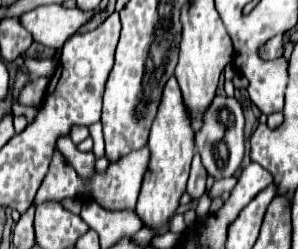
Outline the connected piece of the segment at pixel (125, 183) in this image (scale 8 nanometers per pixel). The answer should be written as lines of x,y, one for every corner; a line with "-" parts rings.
142,147
138,151
132,151
128,155
124,155
122,159
114,161
108,165
108,169
104,173
96,173
90,177
90,179
84,179
80,177
74,167
66,161
66,157
56,149
54,151
54,157
50,161
50,167
48,167
48,173
36,193
36,203
42,203
46,199
50,201
62,201
62,199
68,199
68,197
76,197
76,199
92,199
94,203
102,205
104,209
134,209
138,200
141,184
144,177
144,171
146,171
146,159
148,159
148,147

